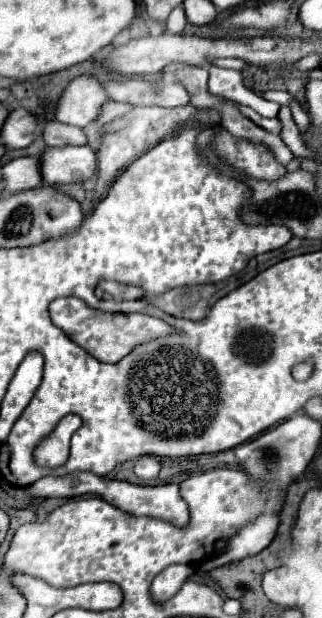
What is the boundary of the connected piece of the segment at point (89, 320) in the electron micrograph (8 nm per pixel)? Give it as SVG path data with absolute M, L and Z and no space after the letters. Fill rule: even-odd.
M73 296L53 300L49 304L49 316L57 328L61 328L75 344L79 344L99 362L119 362L137 344L143 344L155 336L173 334L173 328L159 318L151 318L145 314L103 314Z

